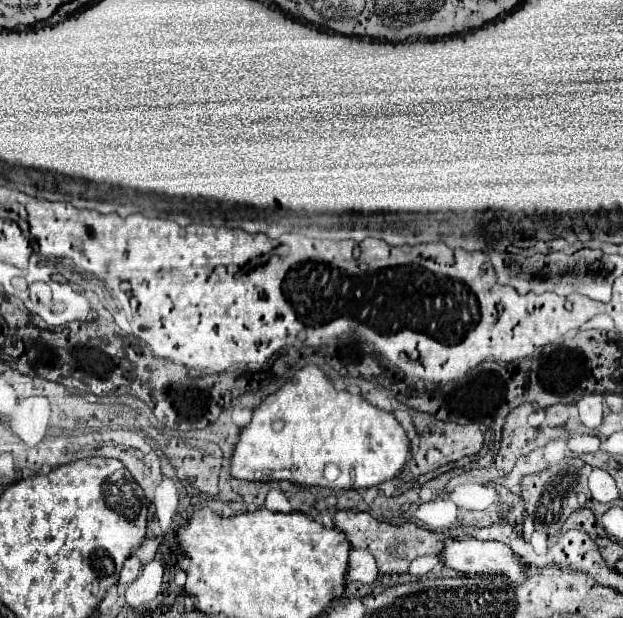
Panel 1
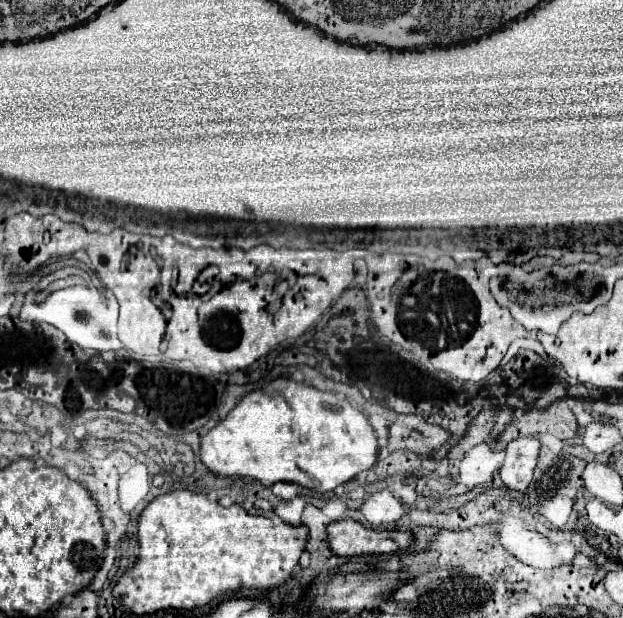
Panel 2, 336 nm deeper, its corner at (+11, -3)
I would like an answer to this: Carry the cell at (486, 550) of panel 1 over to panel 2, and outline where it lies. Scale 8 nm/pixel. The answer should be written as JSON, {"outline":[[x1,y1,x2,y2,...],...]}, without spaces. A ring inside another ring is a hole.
{"outline":[[344,517,340,521,334,521,328,525,328,547,332,553,342,555,342,557,352,557,352,555,380,555,380,553,394,553,398,549,406,551,412,543,412,535,404,531,382,531,382,529,370,529,360,525,358,521]]}

